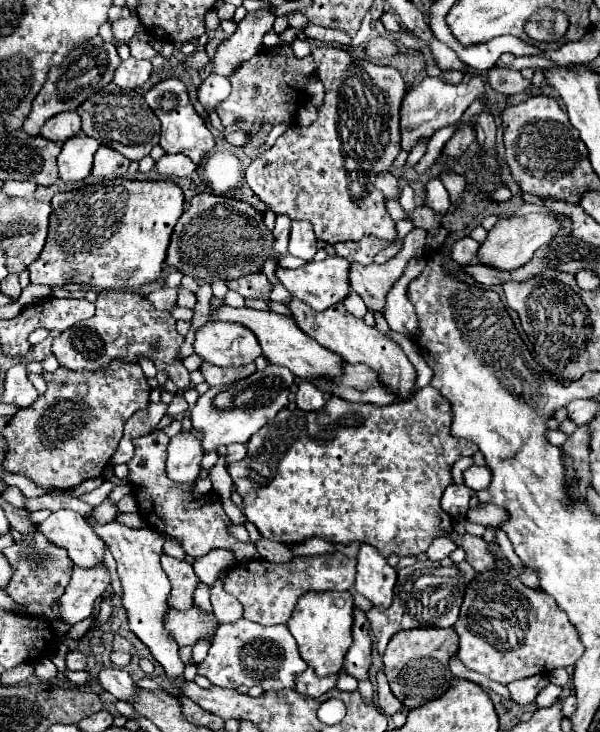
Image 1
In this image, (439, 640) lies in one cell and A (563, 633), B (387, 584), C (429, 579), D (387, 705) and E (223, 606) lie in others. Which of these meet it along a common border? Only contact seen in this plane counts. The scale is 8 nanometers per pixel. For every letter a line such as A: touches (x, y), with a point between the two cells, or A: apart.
A: touches (458, 640)
B: apart
C: touches (413, 628)
D: touches (392, 690)
E: apart

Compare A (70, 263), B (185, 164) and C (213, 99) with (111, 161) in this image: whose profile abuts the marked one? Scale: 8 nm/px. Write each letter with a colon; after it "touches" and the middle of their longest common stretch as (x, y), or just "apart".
A: touches (112, 178)
B: apart
C: apart

